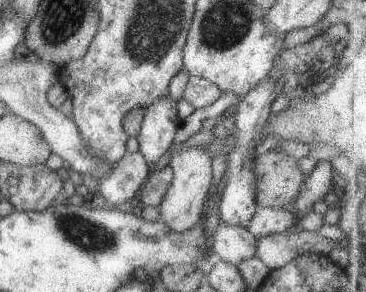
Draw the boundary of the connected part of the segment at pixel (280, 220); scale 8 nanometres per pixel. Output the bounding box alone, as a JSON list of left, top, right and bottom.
[247,206,297,237]

